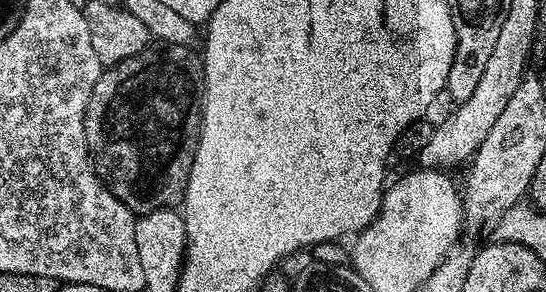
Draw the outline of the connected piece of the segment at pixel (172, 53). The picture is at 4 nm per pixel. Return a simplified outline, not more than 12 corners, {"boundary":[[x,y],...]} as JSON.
{"boundary":[[193,48],[102,71],[97,177],[134,214],[177,208],[201,133]]}

